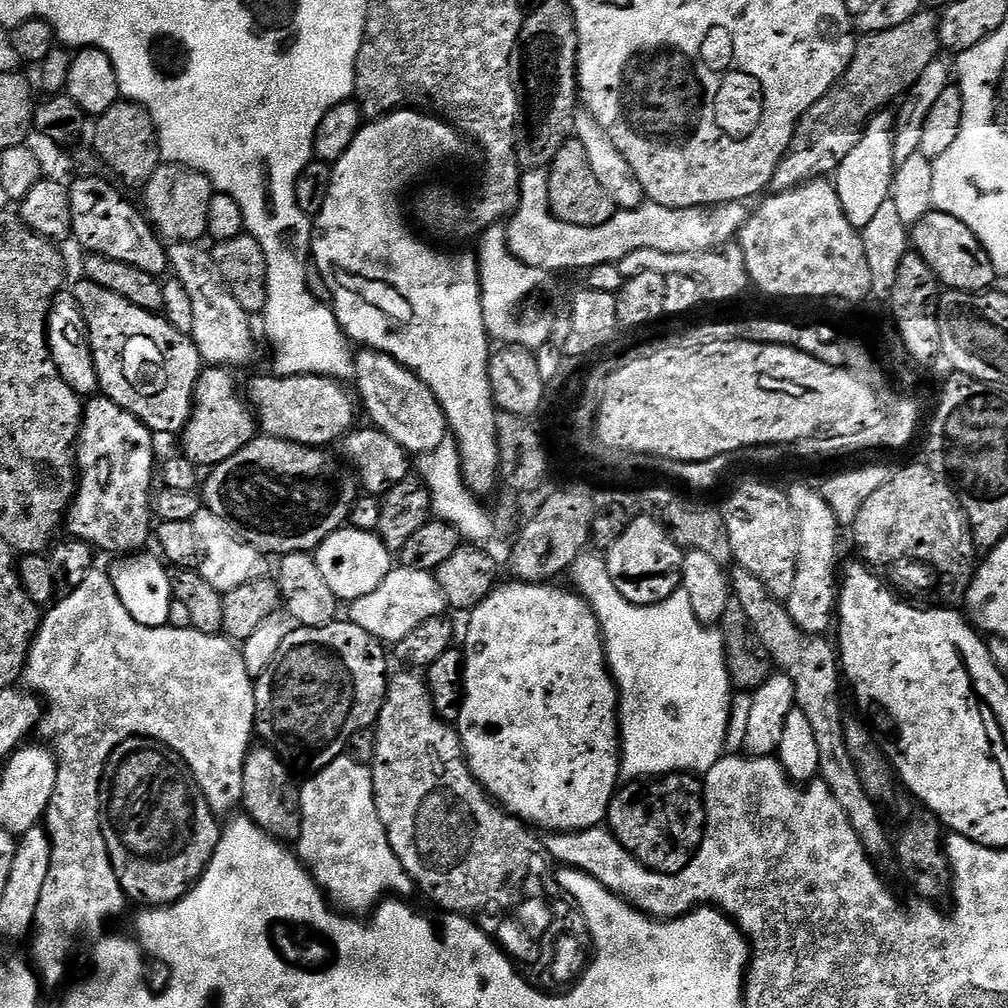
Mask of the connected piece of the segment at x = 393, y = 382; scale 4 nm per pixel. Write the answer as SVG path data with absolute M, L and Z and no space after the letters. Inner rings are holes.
M371 350L359 351L354 359L354 385L358 388L357 395L360 394L361 405L363 409L365 406L373 427L389 434L390 438L414 456L432 452L445 443L448 427L440 403L413 372L402 367L392 356Z

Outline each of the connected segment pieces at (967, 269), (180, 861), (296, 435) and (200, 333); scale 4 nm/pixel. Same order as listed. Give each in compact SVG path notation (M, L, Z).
M935 210L926 213L920 221L911 225L910 244L915 255L920 256L926 266L930 266L945 289L953 292L986 292L998 280L998 273L970 226L966 226L966 222L958 222L958 218L950 214Z
M135 736L122 742L110 754L102 781L102 823L110 862L129 901L145 900L148 906L163 906L181 900L200 879L220 841L222 824L217 813L200 794L183 758L157 740Z
M256 376L248 384L246 400L263 435L282 438L286 442L305 444L311 448L332 446L353 431L357 401L343 383L328 376Z
M191 241L171 243L166 250L169 267L173 275L186 286L186 294L190 297L190 306L193 307L190 335L201 361L208 366L227 366L236 370L236 367L246 363L254 352L251 317L230 293L211 251L200 247L202 246Z

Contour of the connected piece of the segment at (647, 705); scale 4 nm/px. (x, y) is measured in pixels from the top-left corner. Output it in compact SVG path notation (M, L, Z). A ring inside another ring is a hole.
M585 551L583 556L575 560L570 569L572 576L571 587L579 595L584 597L584 601L592 607L592 613L595 614L600 623L600 635L604 638L604 655L607 659L609 669L612 673L612 679L616 682L618 693L618 719L620 721L620 775L625 781L643 780L653 776L666 776L670 772L687 772L689 774L703 774L718 762L721 756L725 755L726 748L724 743L728 740L728 711L732 708L732 692L734 685L728 677L728 657L724 655L724 638L715 627L706 626L694 614L694 606L690 606L690 594L683 590L678 590L670 594L661 604L632 604L614 586L614 582L608 573L608 561L603 555L595 551Z

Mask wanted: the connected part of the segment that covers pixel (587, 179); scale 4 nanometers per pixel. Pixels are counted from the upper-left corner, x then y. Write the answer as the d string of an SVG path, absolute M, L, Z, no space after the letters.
M569 138L558 150L558 154L547 169L546 183L549 211L570 226L597 228L605 224L607 220L611 220L612 215L618 210L610 194L602 190L594 170L590 170L590 160L586 158L586 150L582 142L575 138Z

